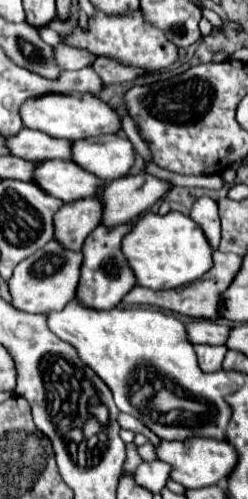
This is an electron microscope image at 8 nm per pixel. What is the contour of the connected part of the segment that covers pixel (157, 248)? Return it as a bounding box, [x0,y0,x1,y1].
[122,211,214,291]

